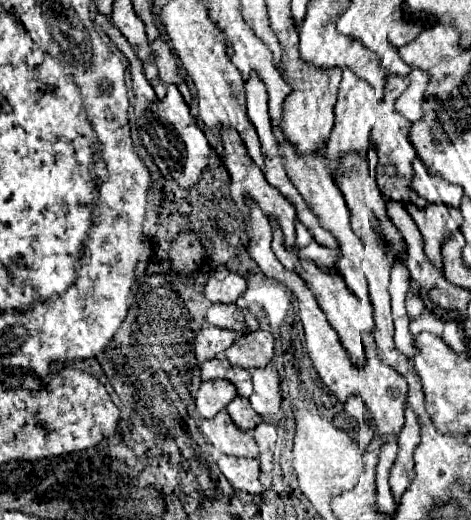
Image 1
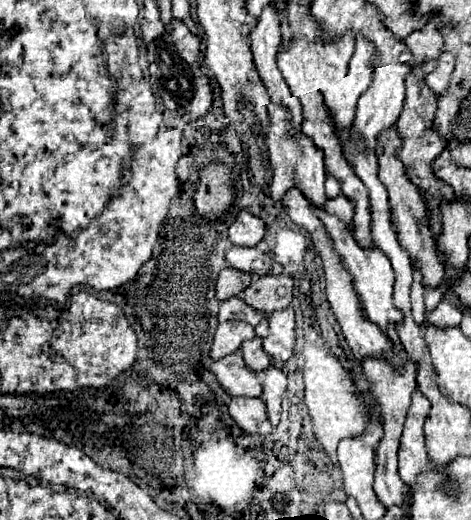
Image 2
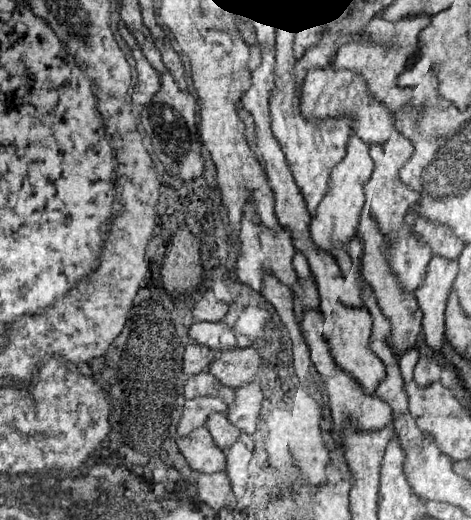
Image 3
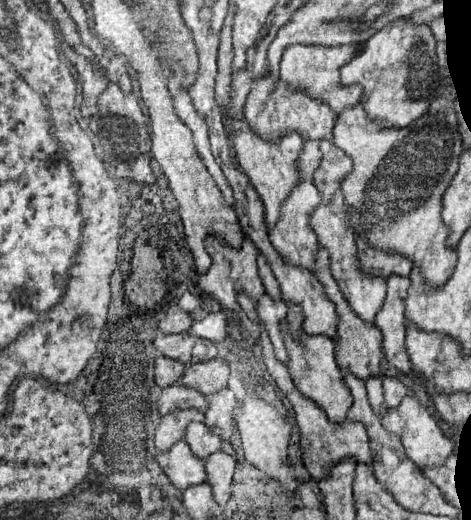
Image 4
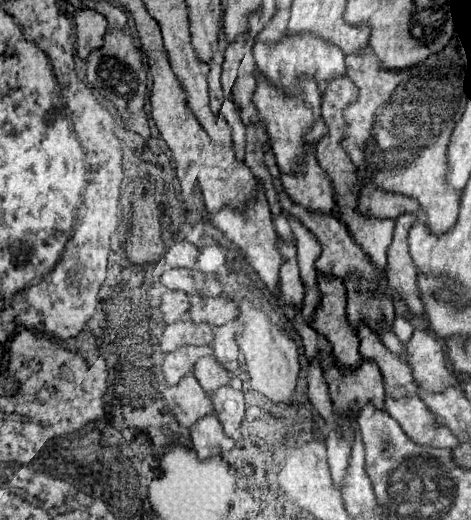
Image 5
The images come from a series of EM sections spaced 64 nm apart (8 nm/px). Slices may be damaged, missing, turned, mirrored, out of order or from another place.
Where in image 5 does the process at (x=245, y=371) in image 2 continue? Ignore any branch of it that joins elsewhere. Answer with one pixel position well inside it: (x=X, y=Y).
(x=189, y=402)

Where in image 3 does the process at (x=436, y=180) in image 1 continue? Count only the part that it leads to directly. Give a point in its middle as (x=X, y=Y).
(x=439, y=236)

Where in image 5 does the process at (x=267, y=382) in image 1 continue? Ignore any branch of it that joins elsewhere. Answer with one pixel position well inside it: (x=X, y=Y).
(x=225, y=349)

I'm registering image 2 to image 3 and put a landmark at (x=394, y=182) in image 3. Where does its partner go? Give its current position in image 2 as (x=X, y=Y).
(x=416, y=134)

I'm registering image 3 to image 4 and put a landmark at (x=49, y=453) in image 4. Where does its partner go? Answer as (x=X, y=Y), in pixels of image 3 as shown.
(x=68, y=430)

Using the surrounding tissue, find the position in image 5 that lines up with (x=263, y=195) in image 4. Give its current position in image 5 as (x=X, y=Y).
(x=273, y=127)

